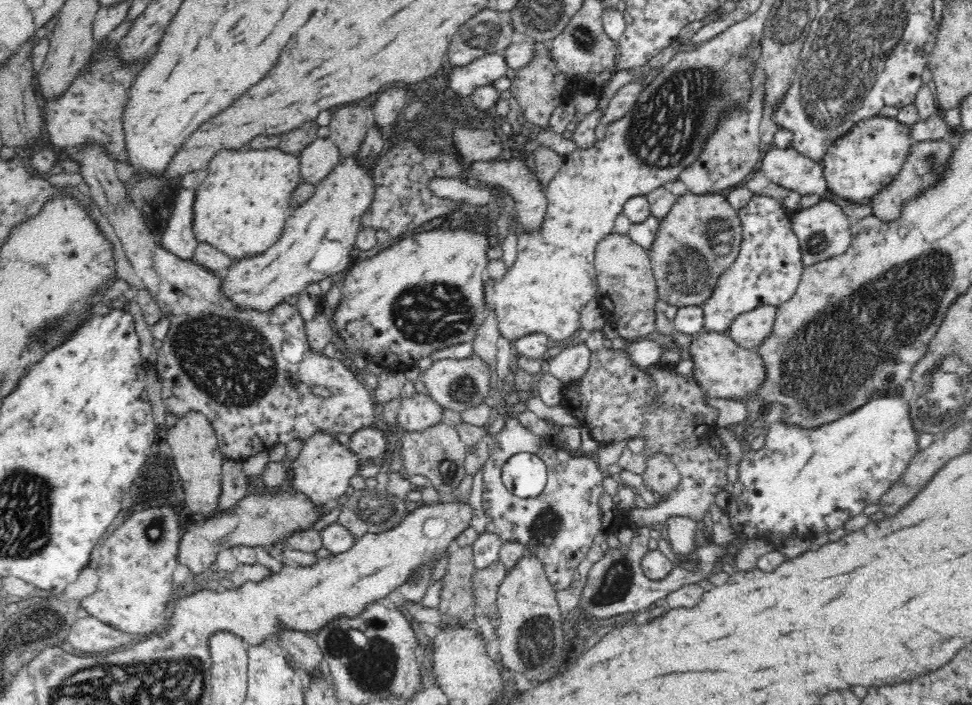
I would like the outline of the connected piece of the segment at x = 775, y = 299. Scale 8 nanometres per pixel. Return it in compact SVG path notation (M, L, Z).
M754 194L737 213L743 234L739 254L719 276L712 296L701 305L703 327L712 332L727 333L732 320L760 305L778 306L791 300L806 267L790 213L775 198Z

